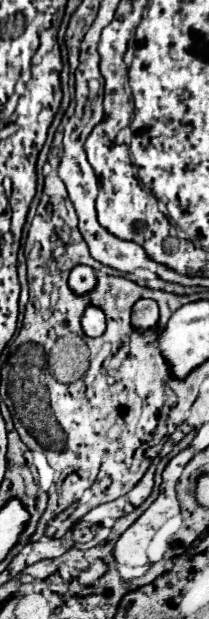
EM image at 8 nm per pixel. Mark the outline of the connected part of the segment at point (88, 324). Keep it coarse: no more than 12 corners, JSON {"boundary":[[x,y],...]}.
{"boundary":[[94,304],[86,306],[82,330],[96,338],[106,330],[103,311]]}

